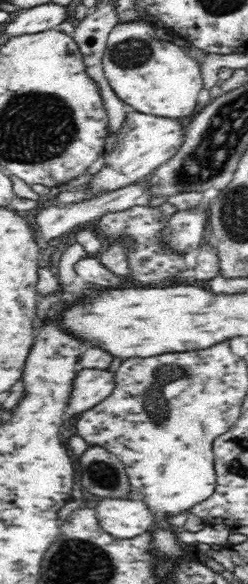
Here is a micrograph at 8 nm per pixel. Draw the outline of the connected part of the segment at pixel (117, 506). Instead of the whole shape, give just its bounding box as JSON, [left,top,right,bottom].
[94,497,155,539]

